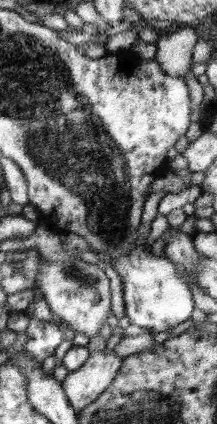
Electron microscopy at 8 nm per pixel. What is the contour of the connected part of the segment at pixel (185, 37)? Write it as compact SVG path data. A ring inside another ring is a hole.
M181 27L165 33L156 31L157 54L155 61L168 75L185 77L190 72L193 62L193 48L199 38L195 27Z

